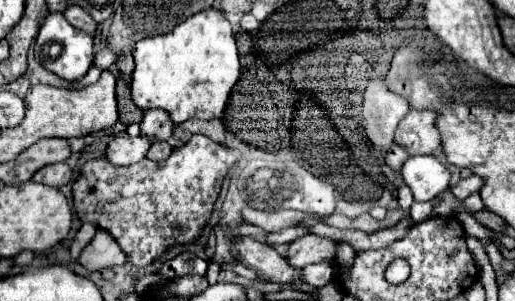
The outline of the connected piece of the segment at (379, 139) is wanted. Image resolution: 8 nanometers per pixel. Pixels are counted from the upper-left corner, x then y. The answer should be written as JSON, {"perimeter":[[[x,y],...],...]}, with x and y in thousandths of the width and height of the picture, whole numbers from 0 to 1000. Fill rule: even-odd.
{"perimeter":[[[750,252],[715,266],[707,306],[703,385],[707,385],[711,445],[730,492],[738,492],[742,505],[757,492],[765,465],[765,432],[792,365],[796,365],[792,332],[753,292]]]}

